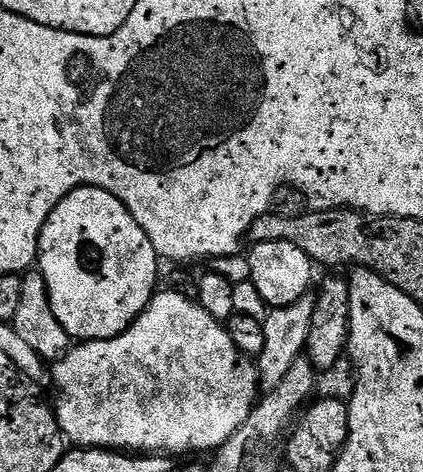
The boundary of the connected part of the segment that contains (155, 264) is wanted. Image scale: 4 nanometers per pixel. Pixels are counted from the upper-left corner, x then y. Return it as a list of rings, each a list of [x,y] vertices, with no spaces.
[[[75,188],[49,214],[39,236],[38,271],[45,278],[49,302],[57,322],[79,342],[108,340],[121,334],[147,309],[147,303],[157,291],[155,279],[160,279],[161,258],[153,250],[153,242],[137,226],[133,214],[113,194],[104,188]]]

